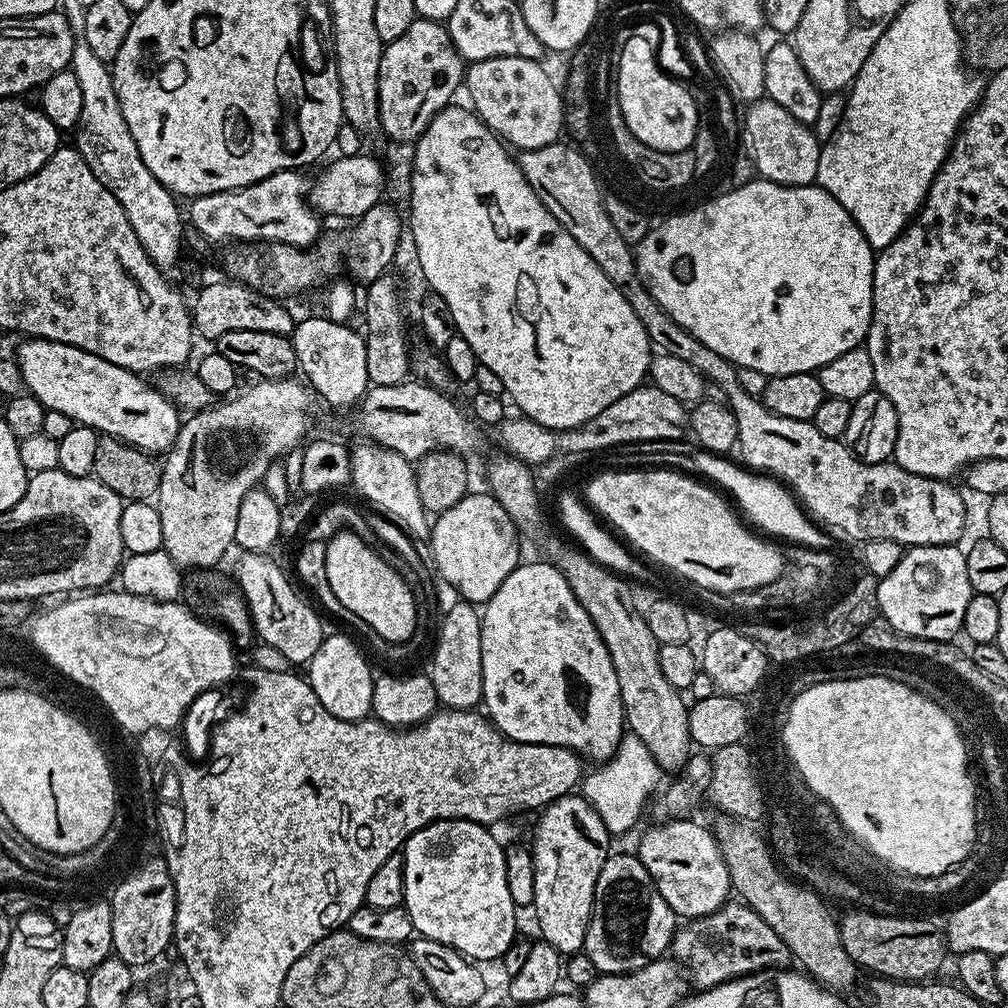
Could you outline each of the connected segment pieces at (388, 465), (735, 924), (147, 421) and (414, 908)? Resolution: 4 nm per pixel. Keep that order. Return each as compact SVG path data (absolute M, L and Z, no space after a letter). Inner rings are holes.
M363 443L356 449L353 447L350 452L352 458L351 487L356 487L376 507L373 509L379 510L387 519L399 524L405 532L416 538L427 537L430 532L430 520L422 506L422 498L418 498L413 461L402 458L402 454L394 450L383 448L381 444Z
M729 902L710 914L689 919L685 924L688 924L685 928L684 925L677 927L672 936L670 956L686 969L687 979L697 989L747 978L754 972L784 970L793 963L786 942L782 942L782 938L762 922L760 915L743 902Z
M28 338L23 342L25 344L21 346L20 353L15 353L14 359L22 370L25 389L36 396L45 408L58 410L58 414L66 414L66 418L70 418L77 425L93 428L98 434L112 436L115 440L126 442L149 454L164 454L172 447L180 433L181 413L159 387L152 385L151 388L144 381L147 379L143 375L126 370L122 366L114 366L114 362L98 358L98 354L90 354L86 350L62 342L35 338Z
M435 820L433 824L428 824L414 834L410 834L402 849L404 854L404 903L402 906L410 914L413 933L419 934L427 940L442 942L473 962L481 962L480 960L499 961L506 954L512 939L518 935L518 928L516 928L518 907L511 901L509 887L506 884L506 858L504 857L506 848L504 844L500 845L488 832L491 831L485 825L475 824L469 820Z

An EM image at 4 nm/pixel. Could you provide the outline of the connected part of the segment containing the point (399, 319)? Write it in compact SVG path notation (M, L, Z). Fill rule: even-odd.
M384 273L365 289L366 300L362 302L362 312L364 308L364 337L366 346L366 356L368 360L367 372L368 381L373 386L392 386L404 382L411 373L411 345L408 344L408 332L406 330L406 318L402 308L400 292L391 273Z

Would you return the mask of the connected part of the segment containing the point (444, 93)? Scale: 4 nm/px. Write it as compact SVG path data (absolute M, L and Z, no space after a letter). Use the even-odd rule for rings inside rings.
M417 18L394 42L385 44L378 70L378 110L380 132L396 144L420 139L430 122L453 103L452 95L461 91L466 80L466 61L453 46L447 27L439 20Z

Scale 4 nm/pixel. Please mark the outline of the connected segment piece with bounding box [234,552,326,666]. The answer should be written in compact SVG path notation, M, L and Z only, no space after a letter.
M244 552L240 565L234 571L234 579L252 611L252 626L257 637L260 636L276 652L281 652L288 660L300 666L307 665L326 635L326 629L316 617L317 609L307 604L296 593L297 585L288 581L288 576L271 560L271 555L263 552Z

